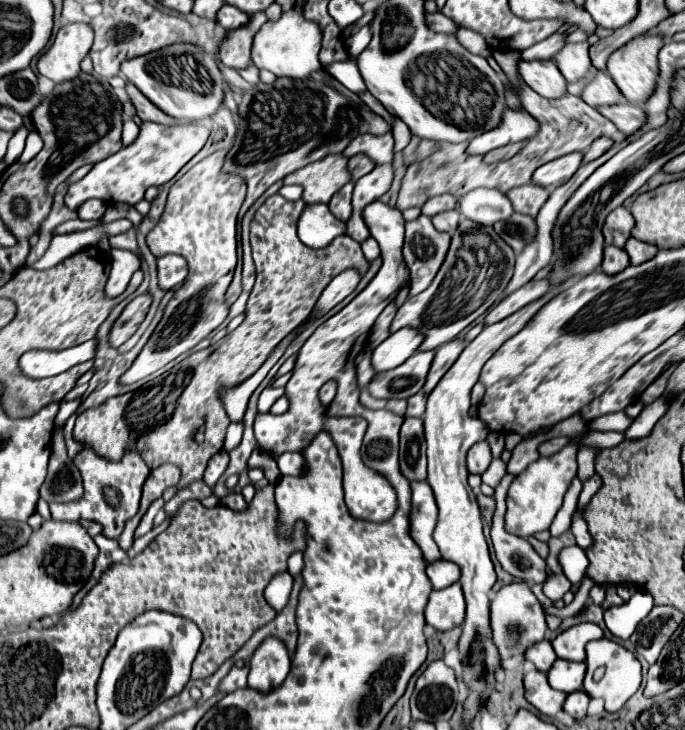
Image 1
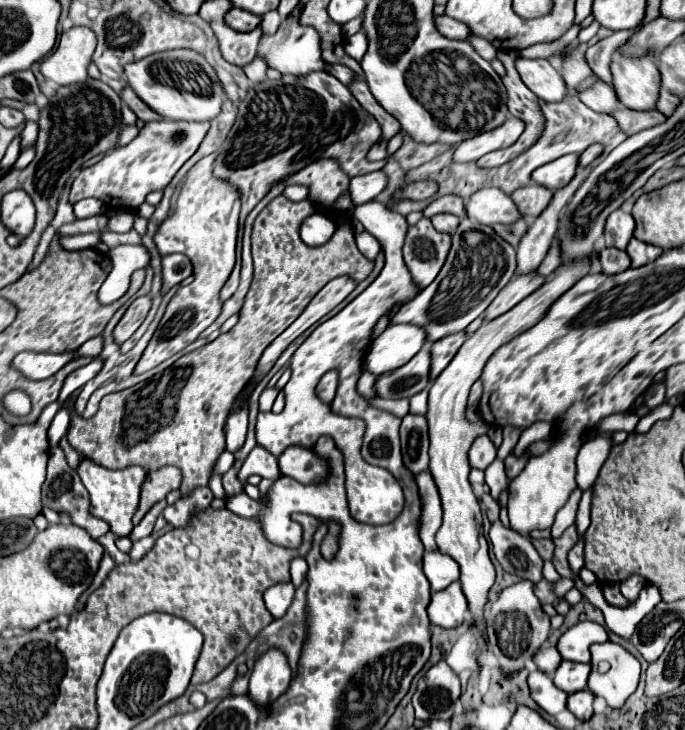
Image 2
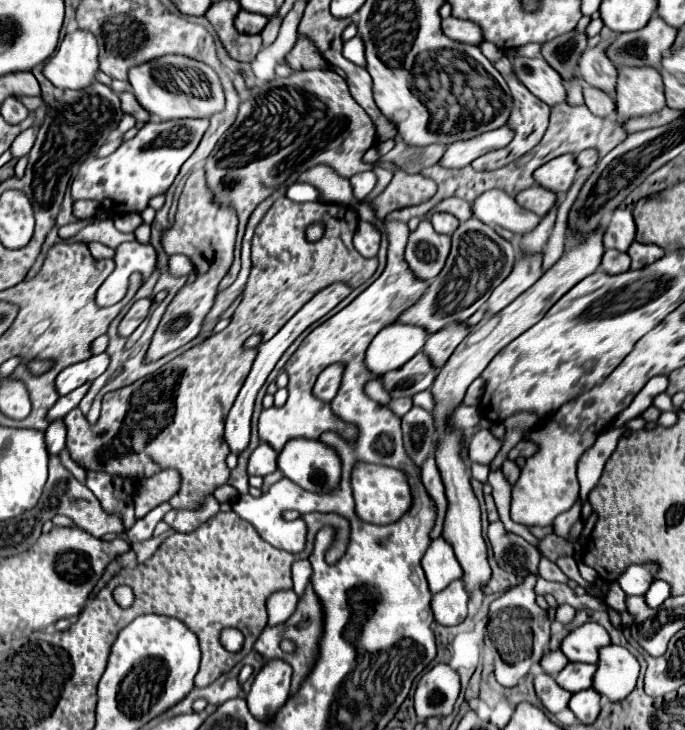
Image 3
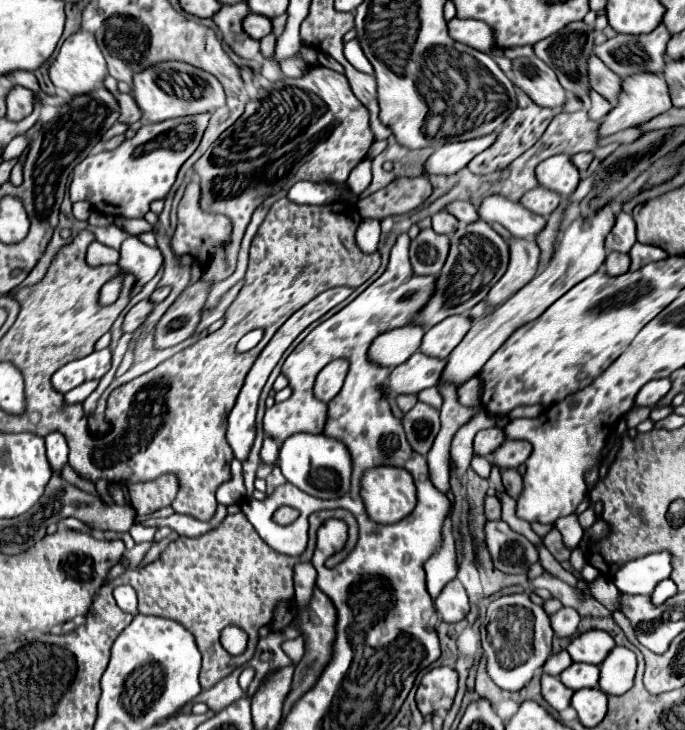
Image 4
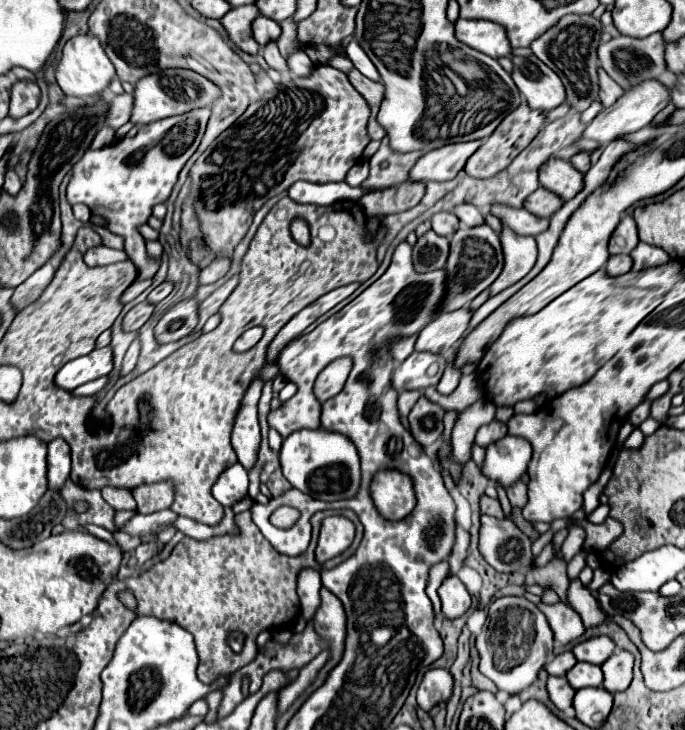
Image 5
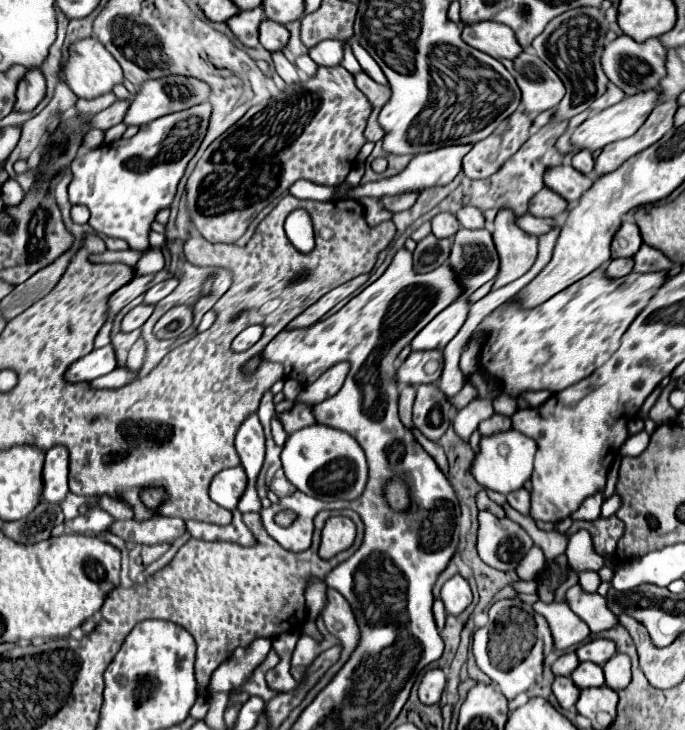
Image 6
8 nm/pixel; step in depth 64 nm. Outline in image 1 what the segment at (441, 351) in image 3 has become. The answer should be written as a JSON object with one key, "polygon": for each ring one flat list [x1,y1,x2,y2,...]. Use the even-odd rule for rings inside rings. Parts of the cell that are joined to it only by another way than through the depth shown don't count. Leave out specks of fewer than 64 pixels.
{"polygon":[[454,338,450,340,448,344,442,344,438,350,436,350,436,358,430,366,430,372,428,372,428,378,426,378,426,384,422,388,422,392,428,396,436,384,440,382,440,378,450,370,450,366,456,362,456,358,460,356,460,352,464,350,464,344,460,338]]}

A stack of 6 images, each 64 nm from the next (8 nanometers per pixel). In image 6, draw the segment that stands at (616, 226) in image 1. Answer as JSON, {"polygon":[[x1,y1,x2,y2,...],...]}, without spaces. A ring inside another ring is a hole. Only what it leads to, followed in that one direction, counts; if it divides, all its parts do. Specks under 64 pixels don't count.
{"polygon":[[624,222,612,240,612,258,628,258,638,252,642,238,634,222]]}

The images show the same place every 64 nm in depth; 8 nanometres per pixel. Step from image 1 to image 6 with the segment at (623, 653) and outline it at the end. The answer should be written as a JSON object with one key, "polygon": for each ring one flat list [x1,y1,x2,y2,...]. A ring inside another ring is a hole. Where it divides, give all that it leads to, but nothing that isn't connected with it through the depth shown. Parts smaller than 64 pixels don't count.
{"polygon":[[616,654,604,664,604,676,606,676,606,686,612,690,622,690,630,684,632,674,630,674,630,656,628,654]]}

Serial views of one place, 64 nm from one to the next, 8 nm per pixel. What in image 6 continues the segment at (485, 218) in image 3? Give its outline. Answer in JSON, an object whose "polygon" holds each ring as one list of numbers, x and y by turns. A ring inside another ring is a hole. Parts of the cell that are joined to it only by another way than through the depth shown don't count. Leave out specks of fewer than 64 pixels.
{"polygon":[[528,212,522,214,522,216,516,216,514,224,520,230,524,230,526,234,532,234,532,236,542,236,542,234,550,232,556,226,556,222,552,218,536,218,536,216,528,214]]}

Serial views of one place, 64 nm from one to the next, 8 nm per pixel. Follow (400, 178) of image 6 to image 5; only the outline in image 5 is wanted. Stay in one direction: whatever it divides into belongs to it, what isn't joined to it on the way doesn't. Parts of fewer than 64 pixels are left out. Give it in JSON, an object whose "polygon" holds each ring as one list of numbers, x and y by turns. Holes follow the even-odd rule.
{"polygon":[[474,140,474,142,446,144,442,148,430,150,412,168,410,180,414,182,452,180,464,168,468,156,472,156,472,152,476,152,480,146,482,146,482,140],[294,182,288,190,288,196,300,204,316,204,316,206,330,206,336,200,358,200,368,190,352,188,346,182,336,184,314,184,314,182]]}

